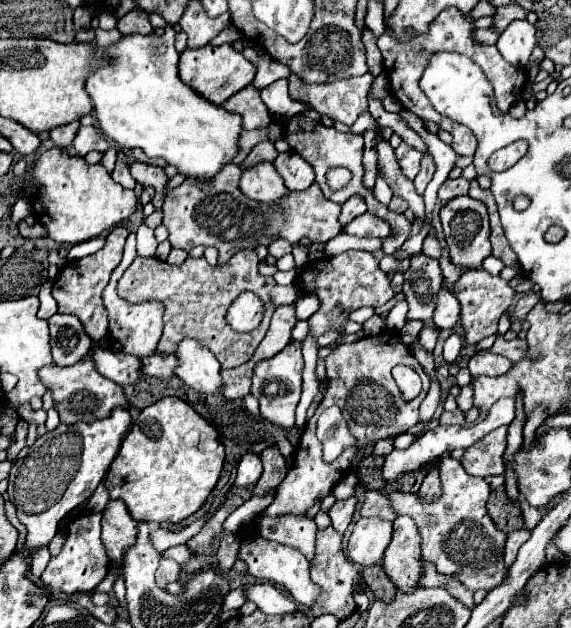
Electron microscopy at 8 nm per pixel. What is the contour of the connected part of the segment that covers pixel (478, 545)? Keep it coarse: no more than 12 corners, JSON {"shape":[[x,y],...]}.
{"shape":[[441,460],[441,496],[389,494],[423,560],[469,590],[507,580],[491,488]]}

